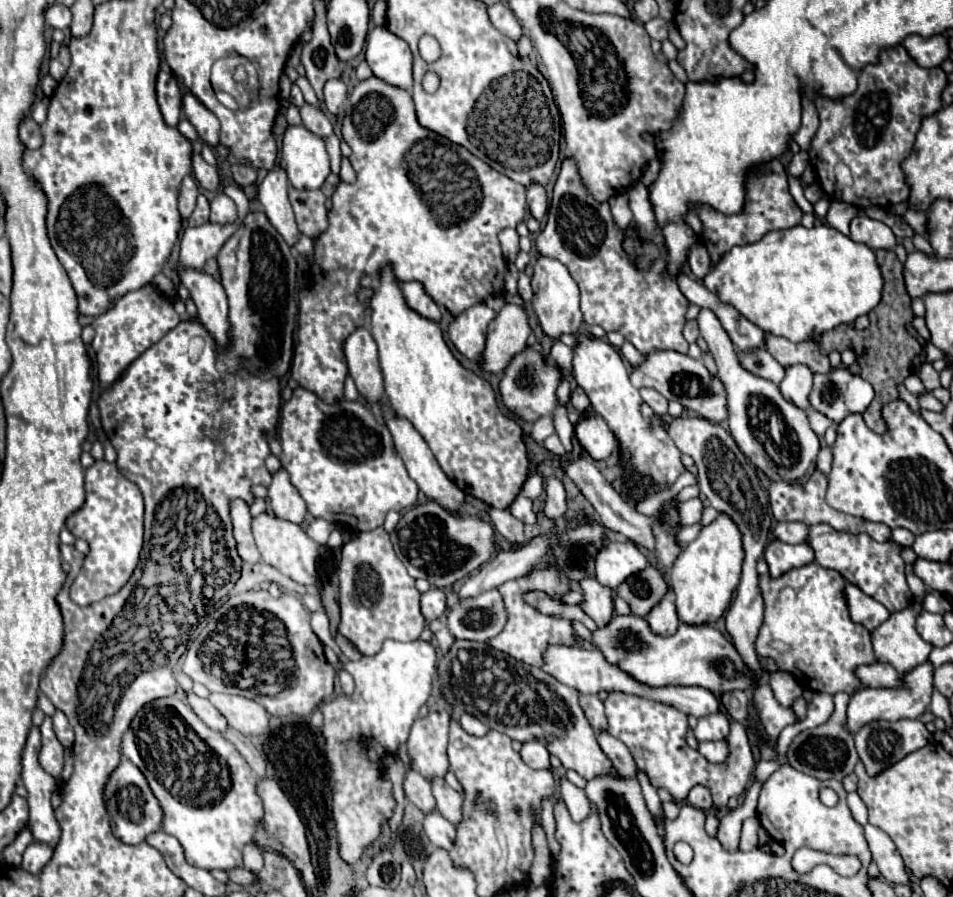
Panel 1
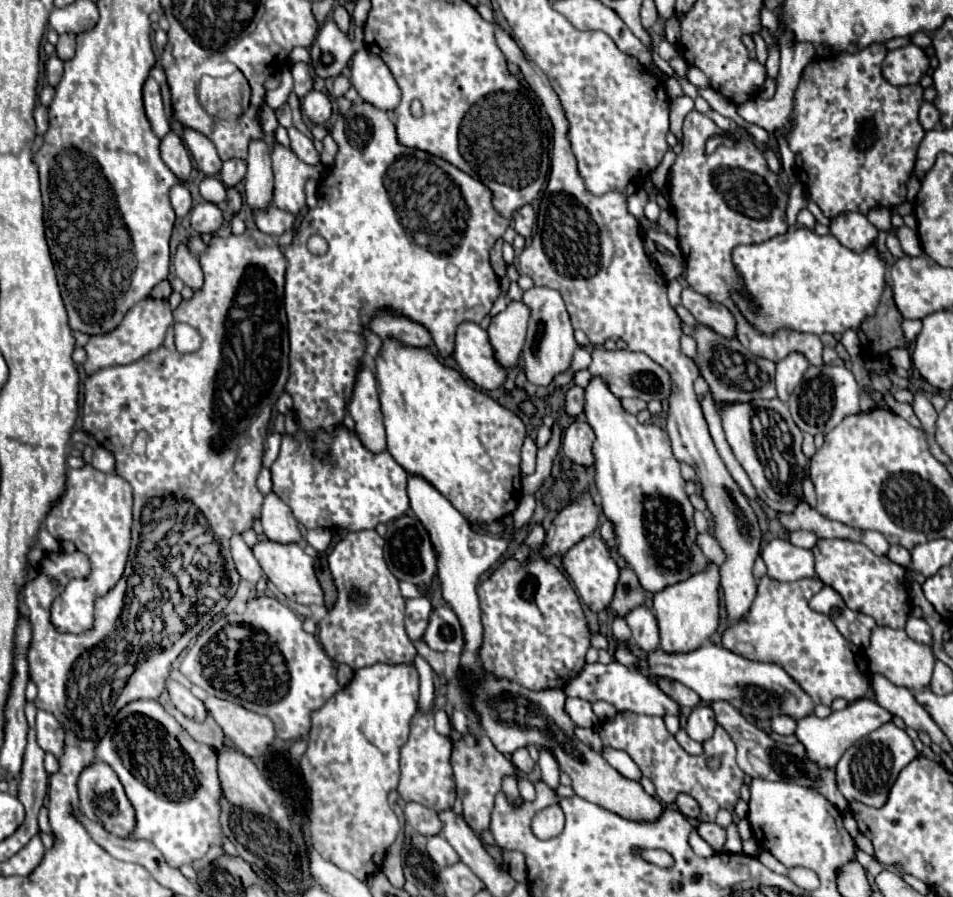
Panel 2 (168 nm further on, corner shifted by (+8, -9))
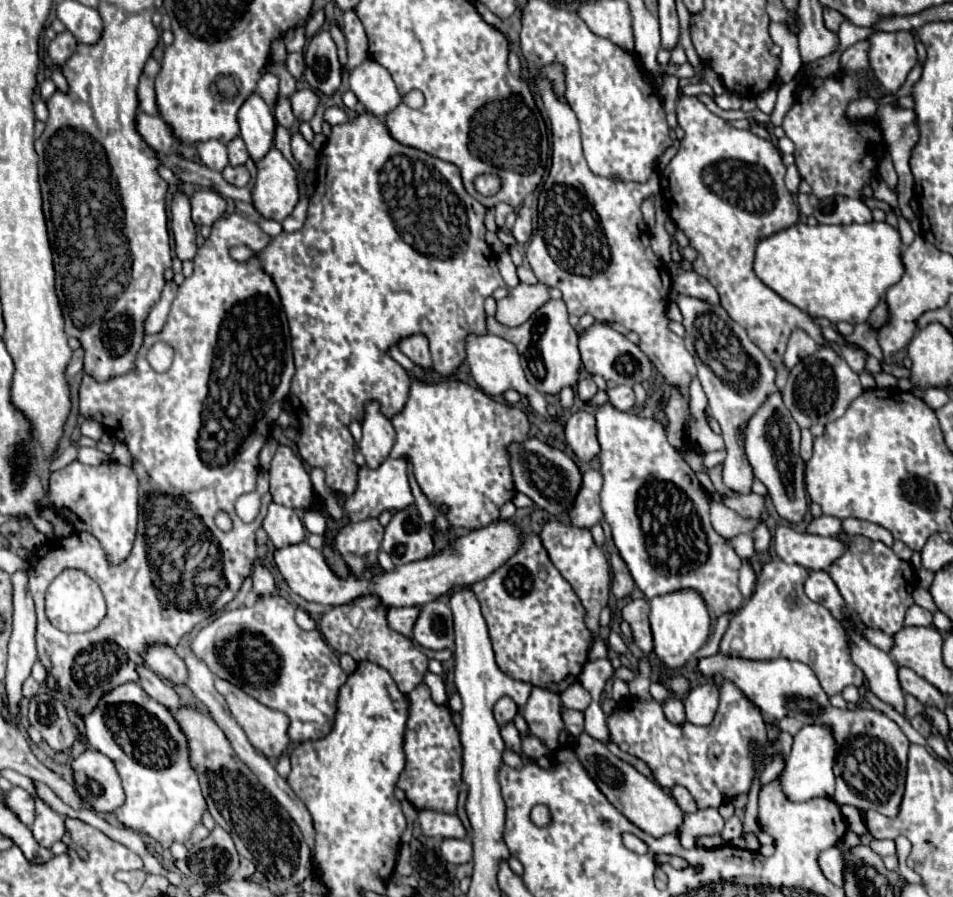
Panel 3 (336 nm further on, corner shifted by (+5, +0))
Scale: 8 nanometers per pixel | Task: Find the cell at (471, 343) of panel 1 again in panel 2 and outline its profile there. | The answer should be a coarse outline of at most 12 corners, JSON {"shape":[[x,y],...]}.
{"shape":[[458,326],[454,358],[464,378],[496,390],[508,378],[488,332]]}

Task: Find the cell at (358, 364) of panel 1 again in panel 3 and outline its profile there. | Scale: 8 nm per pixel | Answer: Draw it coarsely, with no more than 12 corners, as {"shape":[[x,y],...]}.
{"shape":[[365,403],[359,449],[377,467],[391,453],[395,429],[381,403]]}

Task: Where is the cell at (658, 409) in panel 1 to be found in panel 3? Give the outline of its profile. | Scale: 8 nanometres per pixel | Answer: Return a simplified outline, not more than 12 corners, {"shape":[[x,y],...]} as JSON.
{"shape":[[629,385],[607,389],[609,401],[621,409],[635,407],[635,393]]}

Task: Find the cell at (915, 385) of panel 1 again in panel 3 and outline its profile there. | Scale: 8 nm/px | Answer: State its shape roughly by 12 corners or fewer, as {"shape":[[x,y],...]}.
{"shape":[[869,323],[855,325],[849,341],[884,360],[877,333]]}

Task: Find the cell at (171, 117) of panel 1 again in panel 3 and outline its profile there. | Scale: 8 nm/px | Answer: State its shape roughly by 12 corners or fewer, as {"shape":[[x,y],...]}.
{"shape":[[149,59],[137,89],[139,109],[159,115],[155,77],[159,63]]}

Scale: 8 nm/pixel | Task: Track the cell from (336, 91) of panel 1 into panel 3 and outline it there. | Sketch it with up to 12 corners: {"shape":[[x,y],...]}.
{"shape":[[307,87],[293,95],[291,105],[299,121],[311,121],[321,95]]}

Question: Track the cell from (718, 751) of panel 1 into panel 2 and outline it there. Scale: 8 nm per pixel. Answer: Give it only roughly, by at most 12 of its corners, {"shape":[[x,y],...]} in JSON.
{"shape":[[684,728],[674,738],[686,752],[696,756],[702,744],[692,740]]}

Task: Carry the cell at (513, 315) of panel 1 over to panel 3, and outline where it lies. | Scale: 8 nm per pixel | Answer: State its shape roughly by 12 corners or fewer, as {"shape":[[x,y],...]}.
{"shape":[[519,283],[497,301],[495,319],[519,327],[547,301],[543,283]]}

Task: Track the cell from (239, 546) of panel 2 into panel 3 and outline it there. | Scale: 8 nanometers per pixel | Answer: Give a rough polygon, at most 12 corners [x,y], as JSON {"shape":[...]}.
{"shape":[[255,561],[251,579],[257,595],[275,591],[269,569]]}

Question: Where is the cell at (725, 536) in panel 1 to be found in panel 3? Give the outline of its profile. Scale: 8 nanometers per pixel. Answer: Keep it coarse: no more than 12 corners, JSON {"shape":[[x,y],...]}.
{"shape":[[699,591],[653,597],[653,651],[677,671],[711,635]]}

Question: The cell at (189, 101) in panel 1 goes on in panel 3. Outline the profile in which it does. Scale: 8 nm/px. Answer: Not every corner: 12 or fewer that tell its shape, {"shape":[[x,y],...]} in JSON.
{"shape":[[215,139],[199,141],[197,153],[209,169],[223,171],[227,147]]}

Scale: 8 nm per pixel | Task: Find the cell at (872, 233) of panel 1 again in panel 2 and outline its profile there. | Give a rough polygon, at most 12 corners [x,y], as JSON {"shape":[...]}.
{"shape":[[844,212],[830,220],[830,234],[862,252],[878,230],[864,214]]}

